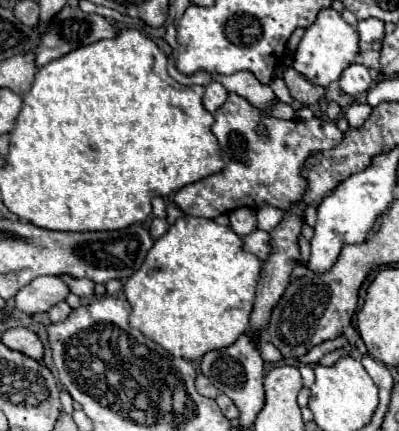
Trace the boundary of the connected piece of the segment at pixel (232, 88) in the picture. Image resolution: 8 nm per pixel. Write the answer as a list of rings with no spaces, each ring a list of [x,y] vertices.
[[[240,71],[234,75],[212,75],[214,81],[222,83],[230,93],[238,93],[240,97],[248,99],[256,107],[264,107],[268,101],[272,103],[276,97],[268,85],[262,85],[250,71]]]

